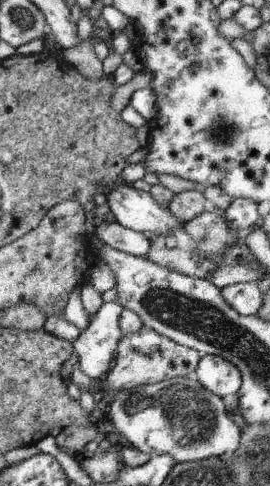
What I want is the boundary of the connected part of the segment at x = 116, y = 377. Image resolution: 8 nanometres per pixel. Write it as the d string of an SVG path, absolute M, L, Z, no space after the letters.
M143 326L138 332L121 337L115 360L108 370L109 373L99 396L104 398L110 396L113 399L115 394L120 394L122 390L135 390L139 386L187 377L196 370L201 357L202 355L197 350L185 347L166 335L158 334L158 331Z

